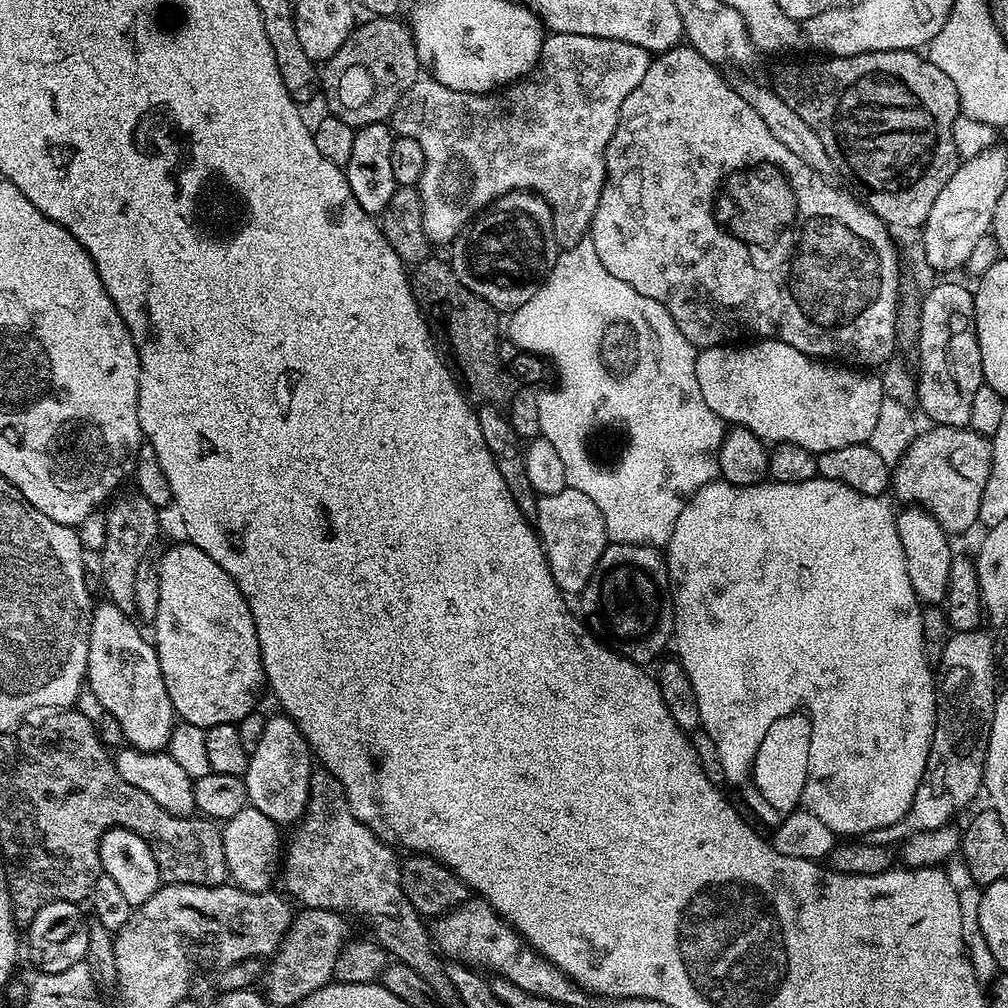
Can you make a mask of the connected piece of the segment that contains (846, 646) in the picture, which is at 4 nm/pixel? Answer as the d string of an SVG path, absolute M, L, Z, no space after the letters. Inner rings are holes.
M712 478L709 480L712 480L709 484L704 484L701 488L699 485L692 495L687 497L684 508L678 514L678 518L674 522L672 537L669 538L666 545L666 563L672 590L672 612L676 616L674 625L674 648L676 644L676 652L674 652L674 656L686 670L686 674L690 678L690 686L694 686L694 694L698 698L701 724L708 720L708 727L706 728L712 728L710 738L716 736L714 746L720 744L718 752L724 752L724 760L728 760L728 775L726 775L725 781L729 785L747 785L752 779L752 763L758 754L758 746L762 746L764 732L770 730L770 726L778 718L789 716L791 712L801 711L811 720L813 733L820 734L820 732L824 732L824 795L822 795L822 802L828 805L828 816L840 816L840 824L844 824L844 828L848 828L844 836L860 838L874 830L885 828L894 822L898 822L910 810L912 799L914 798L914 790L918 790L918 782L922 782L922 774L926 770L926 758L932 749L932 735L936 729L936 686L933 669L932 672L928 669L930 661L924 655L923 630L920 625L922 608L917 601L914 590L910 586L910 578L906 570L906 554L902 554L902 538L898 538L894 508L887 504L887 499L884 496L858 494L856 490L850 490L850 486L842 486L842 482L830 482L829 480L819 478L807 480L806 482L782 482L781 484L761 482L751 484L750 486L730 484L723 478ZM860 720L868 720L868 736L860 736Z

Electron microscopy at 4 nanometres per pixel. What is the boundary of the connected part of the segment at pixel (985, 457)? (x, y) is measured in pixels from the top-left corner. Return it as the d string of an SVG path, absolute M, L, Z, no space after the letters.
M929 427L929 432L921 431L915 440L905 450L904 456L894 466L890 476L890 488L904 506L915 506L929 512L945 532L968 532L972 527L977 527L980 519L980 503L982 490L986 490L986 482L990 478L992 465L992 446L987 436L979 436L971 428L941 428Z

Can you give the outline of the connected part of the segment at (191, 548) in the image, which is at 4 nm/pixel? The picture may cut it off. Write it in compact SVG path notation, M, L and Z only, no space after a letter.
M187 542L165 550L156 577L158 614L154 621L154 647L166 682L166 694L170 694L177 717L183 723L205 730L223 724L239 724L246 714L257 711L256 699L266 688L258 634L246 598L242 598L234 578L230 578L230 574L226 574L210 554Z

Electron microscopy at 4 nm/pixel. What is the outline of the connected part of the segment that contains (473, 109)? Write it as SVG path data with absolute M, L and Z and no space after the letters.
M551 33L545 39L542 46L540 60L536 63L527 78L521 78L515 84L494 92L463 92L462 90L450 90L442 86L442 82L431 78L421 78L402 94L398 106L390 117L390 127L396 136L409 136L422 146L422 154L426 154L426 166L422 170L422 178L418 185L421 198L421 206L424 211L424 228L433 245L451 245L452 241L468 227L470 221L477 214L484 211L493 200L505 196L511 192L534 192L541 196L552 207L552 221L554 222L554 234L557 245L561 249L573 248L579 240L589 235L594 218L594 210L598 206L598 198L602 194L604 185L604 155L606 146L614 134L614 130L620 121L622 102L630 98L630 90L642 82L650 63L650 54L642 46L634 46L630 42L618 42L610 38L590 38L586 34L558 34Z

